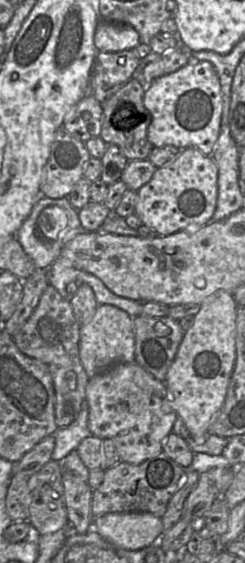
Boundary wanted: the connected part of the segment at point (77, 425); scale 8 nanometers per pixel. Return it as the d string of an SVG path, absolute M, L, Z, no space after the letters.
M86 398L81 403L80 412L77 418L67 427L57 428L53 434L55 447L51 460L62 462L72 451L75 451L82 440L91 434L88 428L89 404Z

